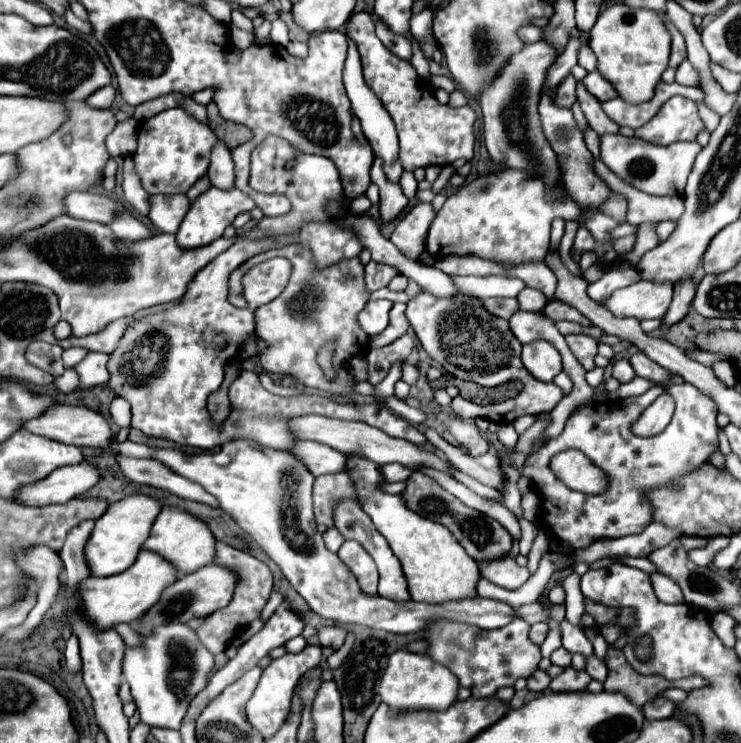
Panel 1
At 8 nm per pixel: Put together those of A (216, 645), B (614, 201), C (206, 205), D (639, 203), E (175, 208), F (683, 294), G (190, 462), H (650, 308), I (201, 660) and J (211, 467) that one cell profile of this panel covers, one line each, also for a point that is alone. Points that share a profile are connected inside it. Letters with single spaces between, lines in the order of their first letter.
A
B
C
D
E
F
G J
H
I

